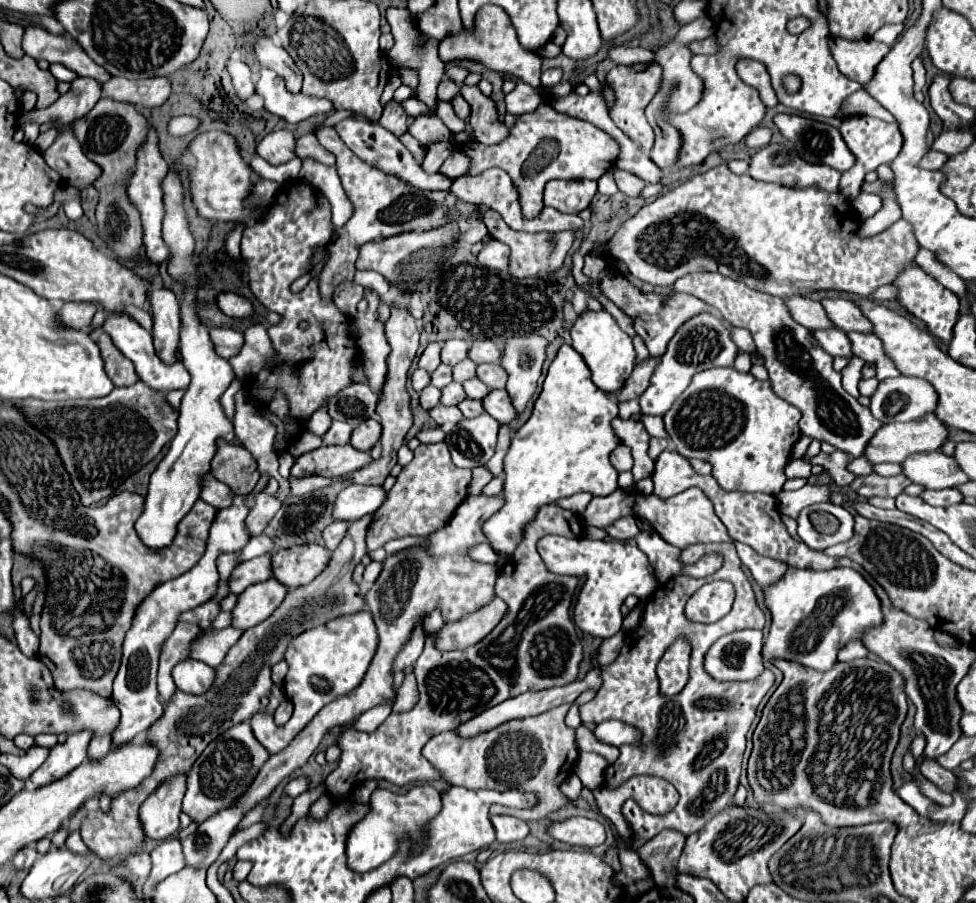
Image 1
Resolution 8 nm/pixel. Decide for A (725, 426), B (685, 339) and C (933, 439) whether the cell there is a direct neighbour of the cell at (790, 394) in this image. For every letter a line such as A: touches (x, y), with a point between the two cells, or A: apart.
A: touches (787, 402)
B: touches (723, 319)
C: touches (870, 438)

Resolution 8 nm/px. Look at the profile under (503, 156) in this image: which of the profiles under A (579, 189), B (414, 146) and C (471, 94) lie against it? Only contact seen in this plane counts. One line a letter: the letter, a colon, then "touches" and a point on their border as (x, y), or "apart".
A: touches (562, 178)
B: apart
C: touches (494, 144)

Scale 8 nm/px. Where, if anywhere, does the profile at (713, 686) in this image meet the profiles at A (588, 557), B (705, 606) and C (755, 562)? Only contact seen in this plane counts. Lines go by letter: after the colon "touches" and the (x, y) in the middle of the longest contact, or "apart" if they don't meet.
A: touches (651, 593)
B: touches (718, 618)
C: touches (741, 561)

